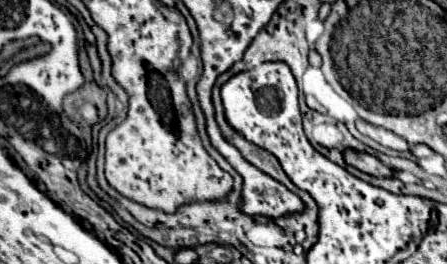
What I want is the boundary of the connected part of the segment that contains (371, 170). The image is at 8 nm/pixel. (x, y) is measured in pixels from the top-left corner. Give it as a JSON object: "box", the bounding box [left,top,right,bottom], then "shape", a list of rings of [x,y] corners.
{"box":[345,149,393,177],"shape":[[[345,149],[345,163],[357,167],[359,171],[365,171],[369,175],[375,175],[375,177],[391,177],[391,173],[393,173],[377,157],[369,155],[369,153],[355,151],[355,149]]]}

